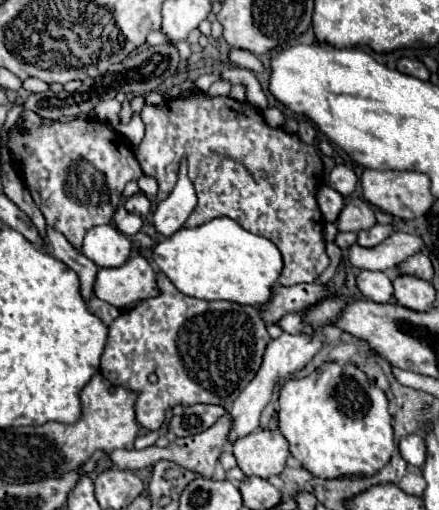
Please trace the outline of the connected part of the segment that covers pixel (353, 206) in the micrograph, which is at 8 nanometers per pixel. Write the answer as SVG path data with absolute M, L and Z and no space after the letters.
M353 198L345 204L343 212L339 214L339 220L335 220L335 226L341 232L359 232L359 230L367 230L375 224L375 216L371 206L365 206L365 200L361 198Z

